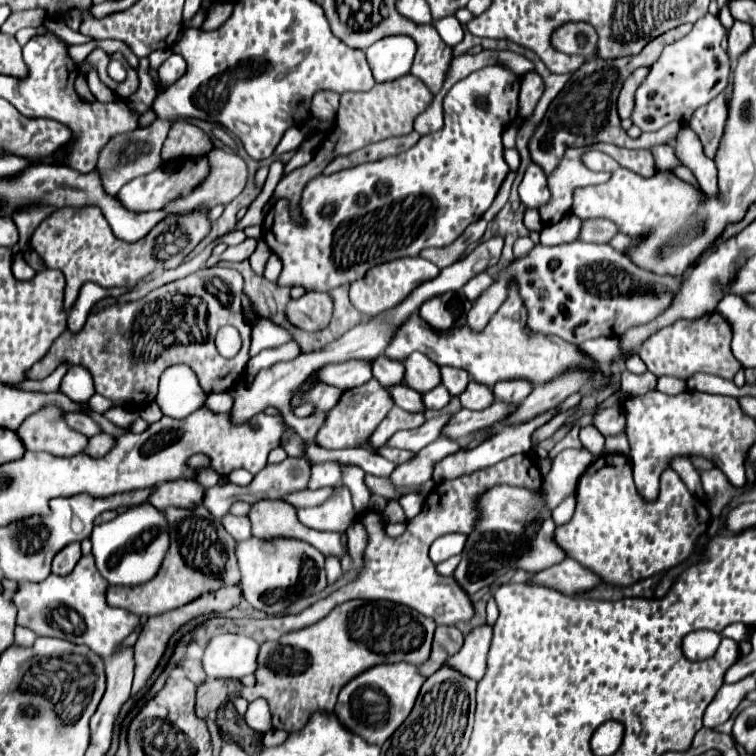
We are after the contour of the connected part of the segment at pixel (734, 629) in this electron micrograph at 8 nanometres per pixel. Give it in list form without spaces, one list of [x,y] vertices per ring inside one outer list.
[[[742,623],[730,624],[730,626],[724,630],[724,636],[733,640],[742,640],[746,634],[748,634],[748,628]]]

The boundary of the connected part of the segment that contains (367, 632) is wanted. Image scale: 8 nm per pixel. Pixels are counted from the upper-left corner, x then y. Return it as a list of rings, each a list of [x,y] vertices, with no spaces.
[[[388,600],[344,602],[342,606],[336,606],[324,620],[320,620],[308,628],[288,632],[280,640],[264,642],[260,646],[260,654],[258,654],[256,686],[244,688],[242,696],[248,702],[252,702],[256,698],[266,698],[270,704],[274,728],[280,728],[286,732],[300,732],[308,724],[308,720],[314,712],[332,714],[338,692],[344,688],[344,684],[348,684],[362,672],[370,670],[378,664],[394,664],[394,662],[402,662],[402,660],[408,664],[414,664],[414,666],[424,664],[424,660],[428,660],[430,650],[432,650],[434,630],[436,630],[436,624],[432,618],[426,618],[420,612],[416,612],[408,606],[402,606],[402,604],[394,604]]]

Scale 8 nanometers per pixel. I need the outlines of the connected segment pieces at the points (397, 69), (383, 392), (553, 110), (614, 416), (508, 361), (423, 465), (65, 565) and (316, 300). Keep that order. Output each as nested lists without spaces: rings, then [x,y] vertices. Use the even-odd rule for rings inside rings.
[[[386,36],[368,48],[368,64],[376,82],[396,80],[410,72],[416,42],[410,36]]]
[[[372,378],[370,382],[366,382],[360,388],[354,388],[352,392],[346,390],[342,394],[342,398],[338,400],[338,404],[328,410],[324,424],[320,426],[318,434],[316,434],[316,442],[322,448],[332,448],[332,450],[340,450],[340,448],[368,448],[366,440],[368,436],[374,432],[374,428],[384,420],[384,416],[394,408],[394,400],[392,396],[388,396],[388,390],[380,386],[380,382],[376,378]]]
[[[568,22],[562,24],[554,34],[552,34],[552,46],[564,54],[578,54],[584,56],[586,62],[572,74],[572,78],[568,80],[568,84],[562,88],[562,98],[560,94],[554,98],[554,102],[548,108],[548,114],[542,122],[542,126],[536,130],[536,136],[530,142],[530,154],[532,160],[536,164],[540,164],[540,168],[548,174],[552,172],[552,168],[556,168],[556,164],[560,164],[564,152],[568,148],[582,148],[582,146],[592,146],[596,142],[608,142],[608,144],[616,144],[622,148],[652,148],[658,144],[672,144],[680,129],[679,122],[671,122],[667,126],[661,128],[657,132],[648,132],[646,136],[640,138],[630,138],[626,134],[626,130],[620,124],[620,116],[616,110],[616,102],[618,102],[618,94],[622,88],[622,82],[640,66],[650,66],[654,64],[664,46],[684,38],[688,32],[692,30],[692,24],[682,24],[674,30],[668,30],[666,34],[650,40],[648,46],[642,48],[640,54],[636,54],[634,58],[616,58],[616,60],[600,60],[600,56],[596,56],[596,44],[598,44],[598,36],[596,30],[590,24],[584,22]],[[578,34],[586,34],[588,36],[588,44],[586,46],[578,46],[576,36]]]
[[[620,406],[616,408],[606,408],[606,410],[600,410],[594,418],[594,426],[604,432],[604,436],[618,436],[618,434],[624,434],[624,410]]]
[[[516,280],[508,284],[508,300],[500,306],[500,310],[492,316],[490,324],[482,332],[472,332],[468,326],[464,328],[452,328],[448,332],[434,330],[428,322],[424,322],[418,314],[412,314],[408,322],[396,332],[394,340],[386,348],[386,356],[398,362],[404,362],[404,356],[412,352],[426,354],[432,362],[438,366],[452,366],[466,370],[472,380],[486,384],[492,388],[492,384],[500,380],[528,380],[534,386],[546,384],[548,380],[554,380],[556,376],[562,376],[568,370],[584,370],[592,378],[602,380],[600,388],[606,388],[612,374],[604,372],[580,346],[568,344],[556,336],[544,336],[536,334],[526,324],[528,310],[524,308],[524,302],[520,300]]]
[[[440,438],[426,448],[418,452],[418,456],[410,462],[404,462],[396,466],[396,470],[390,474],[390,480],[396,488],[410,488],[416,490],[424,486],[428,480],[432,480],[432,466],[442,460],[448,454],[454,454],[460,450],[458,442],[452,442],[448,438]]]
[[[72,542],[68,546],[64,546],[56,556],[54,556],[54,562],[52,562],[52,572],[56,576],[68,576],[74,566],[78,564],[78,560],[82,558],[80,554],[80,542]]]
[[[306,292],[298,300],[290,300],[286,308],[288,320],[304,330],[322,330],[334,314],[334,300],[328,292]]]

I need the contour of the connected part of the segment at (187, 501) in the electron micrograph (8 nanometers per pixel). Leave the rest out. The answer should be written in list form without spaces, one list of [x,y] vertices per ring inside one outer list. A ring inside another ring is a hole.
[[[174,480],[174,482],[160,484],[148,500],[150,500],[150,504],[154,504],[160,510],[166,510],[168,506],[194,508],[194,506],[202,504],[204,492],[206,490],[194,480]]]

